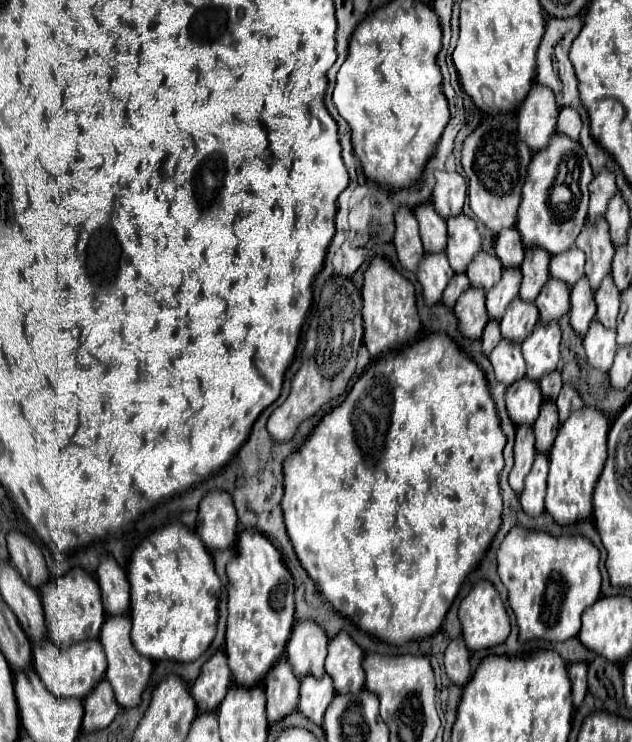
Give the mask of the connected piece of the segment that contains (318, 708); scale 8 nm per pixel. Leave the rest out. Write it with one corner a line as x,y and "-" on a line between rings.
328,674
322,678
316,676
302,676
300,678
300,700
298,700
298,710
310,718
314,724
322,724
322,716
332,702
336,690

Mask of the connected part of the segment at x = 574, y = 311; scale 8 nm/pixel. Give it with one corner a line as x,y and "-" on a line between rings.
582,278
570,290
570,326
580,336
584,336
586,330
588,330
588,324
594,318
594,314
596,314
594,290
590,288
588,280

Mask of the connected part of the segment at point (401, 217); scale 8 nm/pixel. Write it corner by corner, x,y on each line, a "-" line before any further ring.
398,208
398,212
394,214
394,222
396,222
396,234
394,234
396,256
406,270
414,272
420,258
424,256
422,240
418,234
418,222
412,210
408,208

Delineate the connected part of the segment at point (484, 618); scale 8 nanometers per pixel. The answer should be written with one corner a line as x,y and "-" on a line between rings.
488,580
476,582
476,586
470,590
470,594
460,602
458,618
462,624
462,636
464,636
470,650
482,650
482,648
498,646
510,634
510,620
508,620
506,608
500,600
500,594
496,592
494,586
490,586

